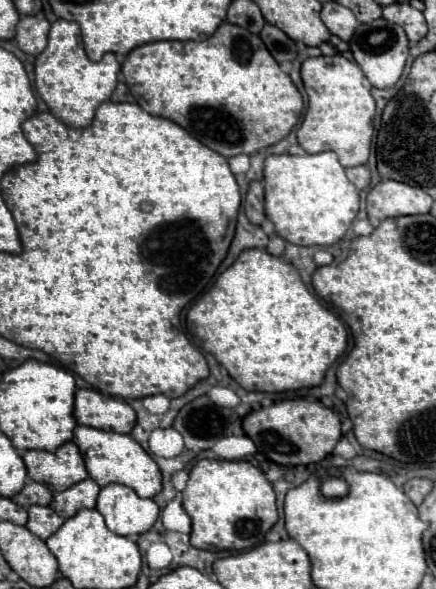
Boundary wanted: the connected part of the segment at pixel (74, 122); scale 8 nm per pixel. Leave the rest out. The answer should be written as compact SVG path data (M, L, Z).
M58 19L50 27L46 49L36 57L36 91L64 125L88 127L94 119L96 107L108 101L116 89L118 73L120 63L114 53L106 53L98 63L90 61L80 39L80 25Z

